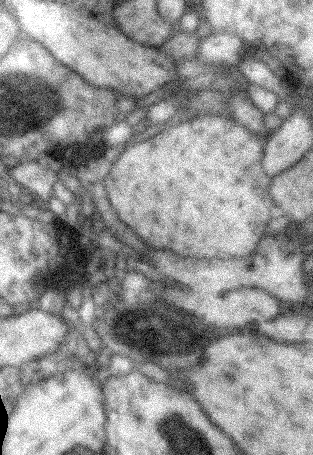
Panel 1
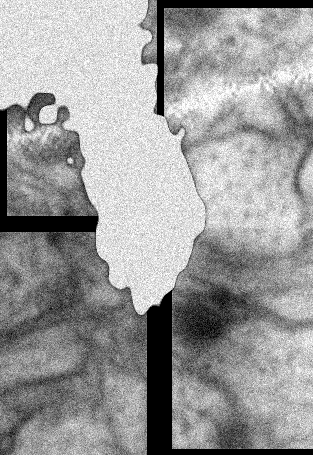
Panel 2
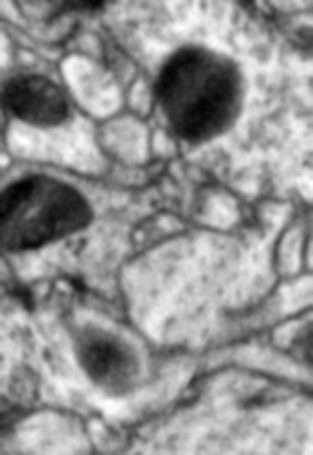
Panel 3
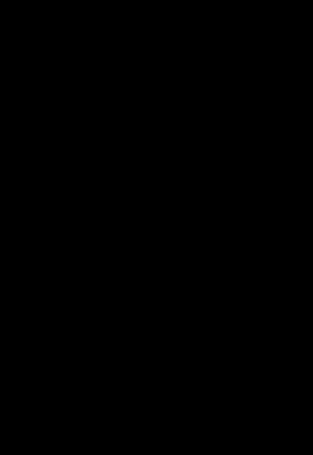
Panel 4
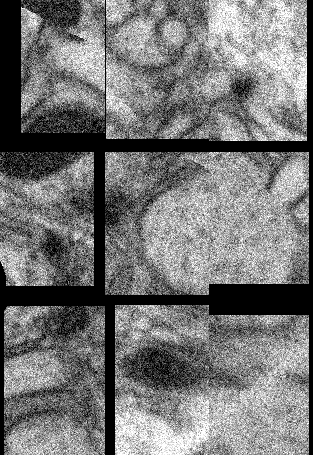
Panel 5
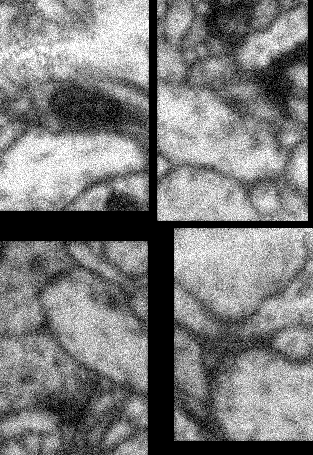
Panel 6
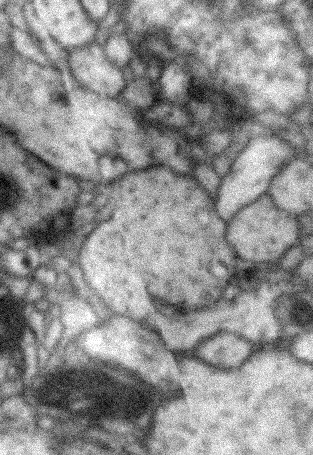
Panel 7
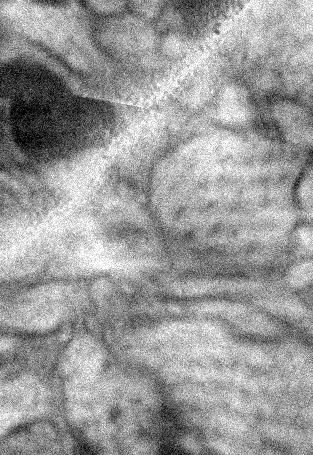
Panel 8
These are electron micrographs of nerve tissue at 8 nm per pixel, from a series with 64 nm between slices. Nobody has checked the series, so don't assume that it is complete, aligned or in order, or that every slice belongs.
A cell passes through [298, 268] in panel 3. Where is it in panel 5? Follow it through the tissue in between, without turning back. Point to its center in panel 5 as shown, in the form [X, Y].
[292, 178]

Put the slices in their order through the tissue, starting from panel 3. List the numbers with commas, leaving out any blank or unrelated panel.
3, 8, 2, 5, 1, 7, 6

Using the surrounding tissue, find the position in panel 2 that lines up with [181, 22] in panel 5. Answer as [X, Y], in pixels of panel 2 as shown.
[178, 25]

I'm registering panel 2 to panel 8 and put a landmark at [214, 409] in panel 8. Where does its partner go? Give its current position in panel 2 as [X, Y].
[279, 414]

